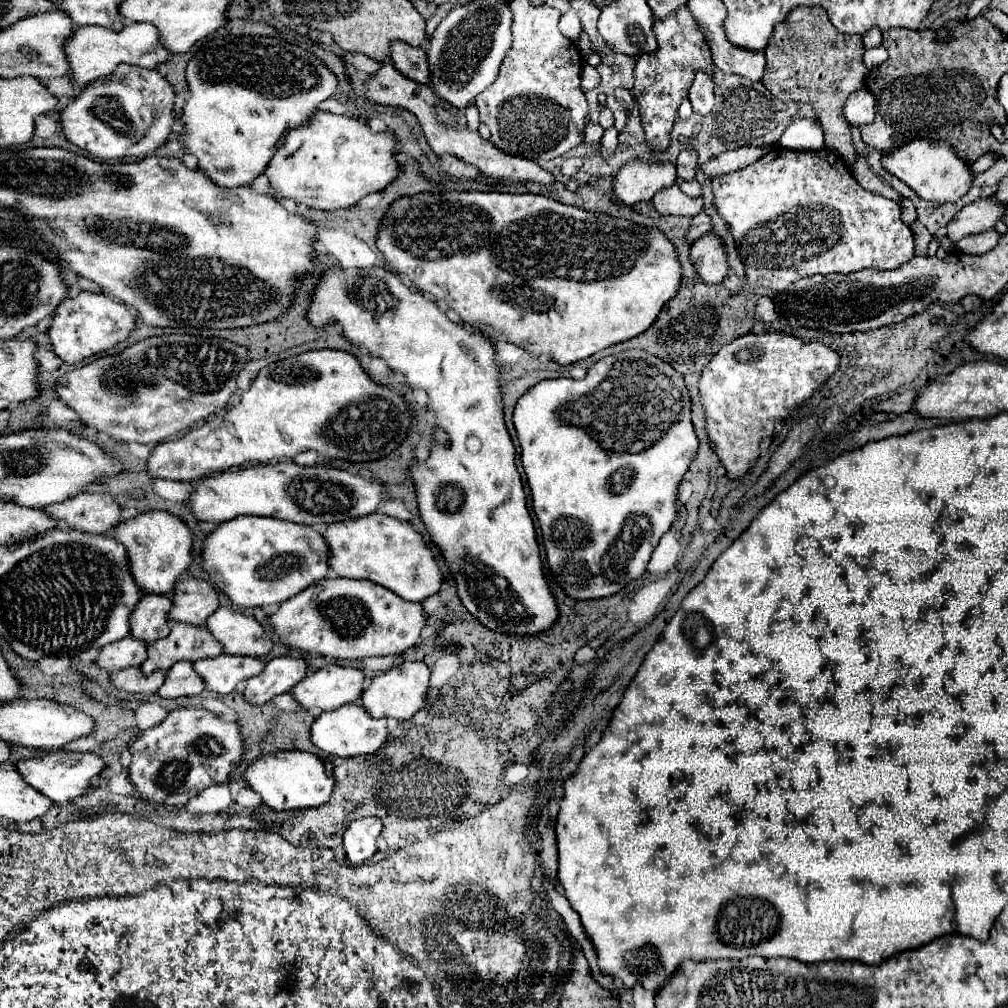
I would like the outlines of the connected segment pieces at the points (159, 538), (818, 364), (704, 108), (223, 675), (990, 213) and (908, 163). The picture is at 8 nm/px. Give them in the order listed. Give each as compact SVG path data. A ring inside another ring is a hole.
M152 510L122 522L114 530L114 538L126 546L134 580L146 594L170 594L180 574L192 564L194 530L182 518L166 510Z
M748 332L736 338L732 344L724 346L710 360L698 384L700 384L702 404L706 408L706 430L710 440L714 442L714 452L722 460L726 476L730 480L738 480L748 472L750 462L754 462L760 456L762 438L774 434L774 424L778 420L784 420L790 412L804 406L814 396L814 392L838 370L838 364L840 356L832 348L818 342L804 344L798 338L782 332L766 332L766 334Z
M696 72L694 84L688 90L688 98L692 102L694 112L698 114L708 114L714 106L714 80L706 72Z
M220 654L216 658L202 658L194 662L196 672L206 682L206 688L218 694L230 694L242 680L260 674L266 664L260 658L252 656L232 656Z
M996 196L976 200L976 202L964 206L950 220L950 224L948 224L948 238L952 242L958 242L958 240L962 240L968 234L990 230L990 228L994 228L994 224L998 220L1002 220L1004 214L1006 214L1006 204L998 202Z
M914 140L902 148L892 150L882 158L884 168L908 184L920 198L928 202L958 202L968 190L974 180L974 174L966 160L962 160L952 144L946 142L932 142L932 140Z

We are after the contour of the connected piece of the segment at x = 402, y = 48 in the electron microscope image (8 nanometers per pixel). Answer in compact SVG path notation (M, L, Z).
M394 42L392 62L394 62L394 68L406 78L426 86L430 84L430 70L428 70L428 58L424 48L414 48L406 42Z

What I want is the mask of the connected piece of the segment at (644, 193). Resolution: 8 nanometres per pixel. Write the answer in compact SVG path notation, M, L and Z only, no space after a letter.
M640 158L628 161L628 164L616 172L612 188L620 200L624 200L626 204L636 204L642 200L652 200L660 188L666 188L674 182L678 182L688 196L692 198L702 196L700 184L696 180L684 182L676 178L676 167L672 162L656 162Z

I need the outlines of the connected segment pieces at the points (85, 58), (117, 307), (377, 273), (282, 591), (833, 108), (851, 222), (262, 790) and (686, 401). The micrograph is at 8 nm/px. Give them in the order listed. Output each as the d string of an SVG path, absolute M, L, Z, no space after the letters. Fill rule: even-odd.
M148 22L130 24L120 32L114 32L102 26L82 26L66 42L66 54L70 56L68 60L72 68L72 80L82 86L86 86L92 80L110 76L118 64L136 64L136 66L154 70L160 64L170 60L170 50L164 48L162 36Z
M80 292L74 298L66 298L56 308L56 316L48 328L48 336L52 342L54 354L62 358L66 364L78 366L82 364L84 358L106 352L114 348L118 342L126 340L134 328L136 328L136 316L120 300L108 294Z
M330 268L316 288L308 320L314 328L340 322L344 336L352 344L366 346L372 356L386 360L392 370L402 372L410 388L424 388L428 392L428 408L438 412L438 424L448 432L452 446L444 450L434 444L430 458L426 462L414 462L410 472L416 482L420 516L452 570L458 596L466 610L486 628L512 636L536 636L550 630L560 612L542 568L536 528L516 470L516 450L504 422L500 368L494 358L494 344L484 338L484 334L468 332L464 326L454 324L434 300L426 298L422 292L412 292L410 286L388 268Z
M238 516L220 524L202 546L204 570L236 606L282 604L310 584L328 578L328 544L308 524L276 518ZM324 546L324 552L322 552Z
M806 6L806 8L796 8L790 12L790 16L786 16L784 22L776 24L770 42L766 46L766 70L762 76L762 82L766 84L766 88L782 102L806 102L812 104L816 118L820 120L822 128L824 128L824 136L826 136L826 146L836 150L848 166L852 166L858 158L858 152L852 144L852 134L850 134L850 124L846 122L846 118L842 116L842 108L844 102L848 100L848 96L856 90L864 88L864 78L868 74L868 68L862 62L864 56L864 46L862 46L862 36L858 34L840 34L832 22L828 20L828 14L824 12L824 8L820 6Z
M778 146L754 164L714 178L712 184L714 204L732 228L738 254L754 286L782 292L806 276L830 272L846 274L870 266L894 270L914 258L914 234L910 226L902 222L900 206L894 200L864 190L844 160L828 148L816 152L790 152Z
M276 752L258 758L244 774L246 784L256 790L264 804L272 810L298 810L298 808L312 808L322 806L330 800L334 790L334 764L320 760L316 754L310 752Z
M626 350L620 354L606 356L598 362L594 362L582 380L572 378L556 378L556 380L542 380L534 388L530 388L516 404L514 410L514 426L518 432L518 440L522 444L522 466L528 476L528 486L534 500L534 512L538 516L540 528L542 528L542 540L546 546L546 558L550 564L550 570L556 578L556 582L566 590L566 594L574 600L590 600L590 598L604 598L620 592L628 582L640 578L646 572L646 564L652 556L652 550L658 546L660 538L678 514L678 484L682 482L690 462L694 460L698 452L698 436L694 432L692 420L692 400L690 392L686 388L686 382L680 372L670 368L664 360L658 360L658 356L642 350Z

